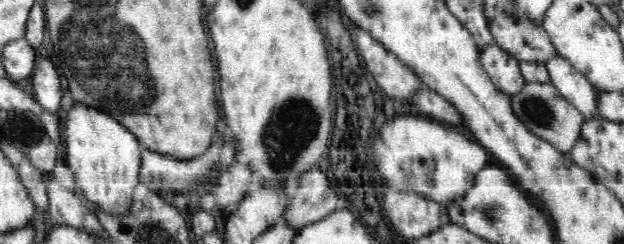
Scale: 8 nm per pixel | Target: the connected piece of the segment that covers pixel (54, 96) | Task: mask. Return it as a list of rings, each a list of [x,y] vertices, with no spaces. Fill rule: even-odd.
[[[43,59],[37,69],[33,71],[31,83],[33,84],[33,93],[37,102],[44,111],[55,113],[61,105],[63,89],[59,75],[55,71],[55,65],[49,59]]]

